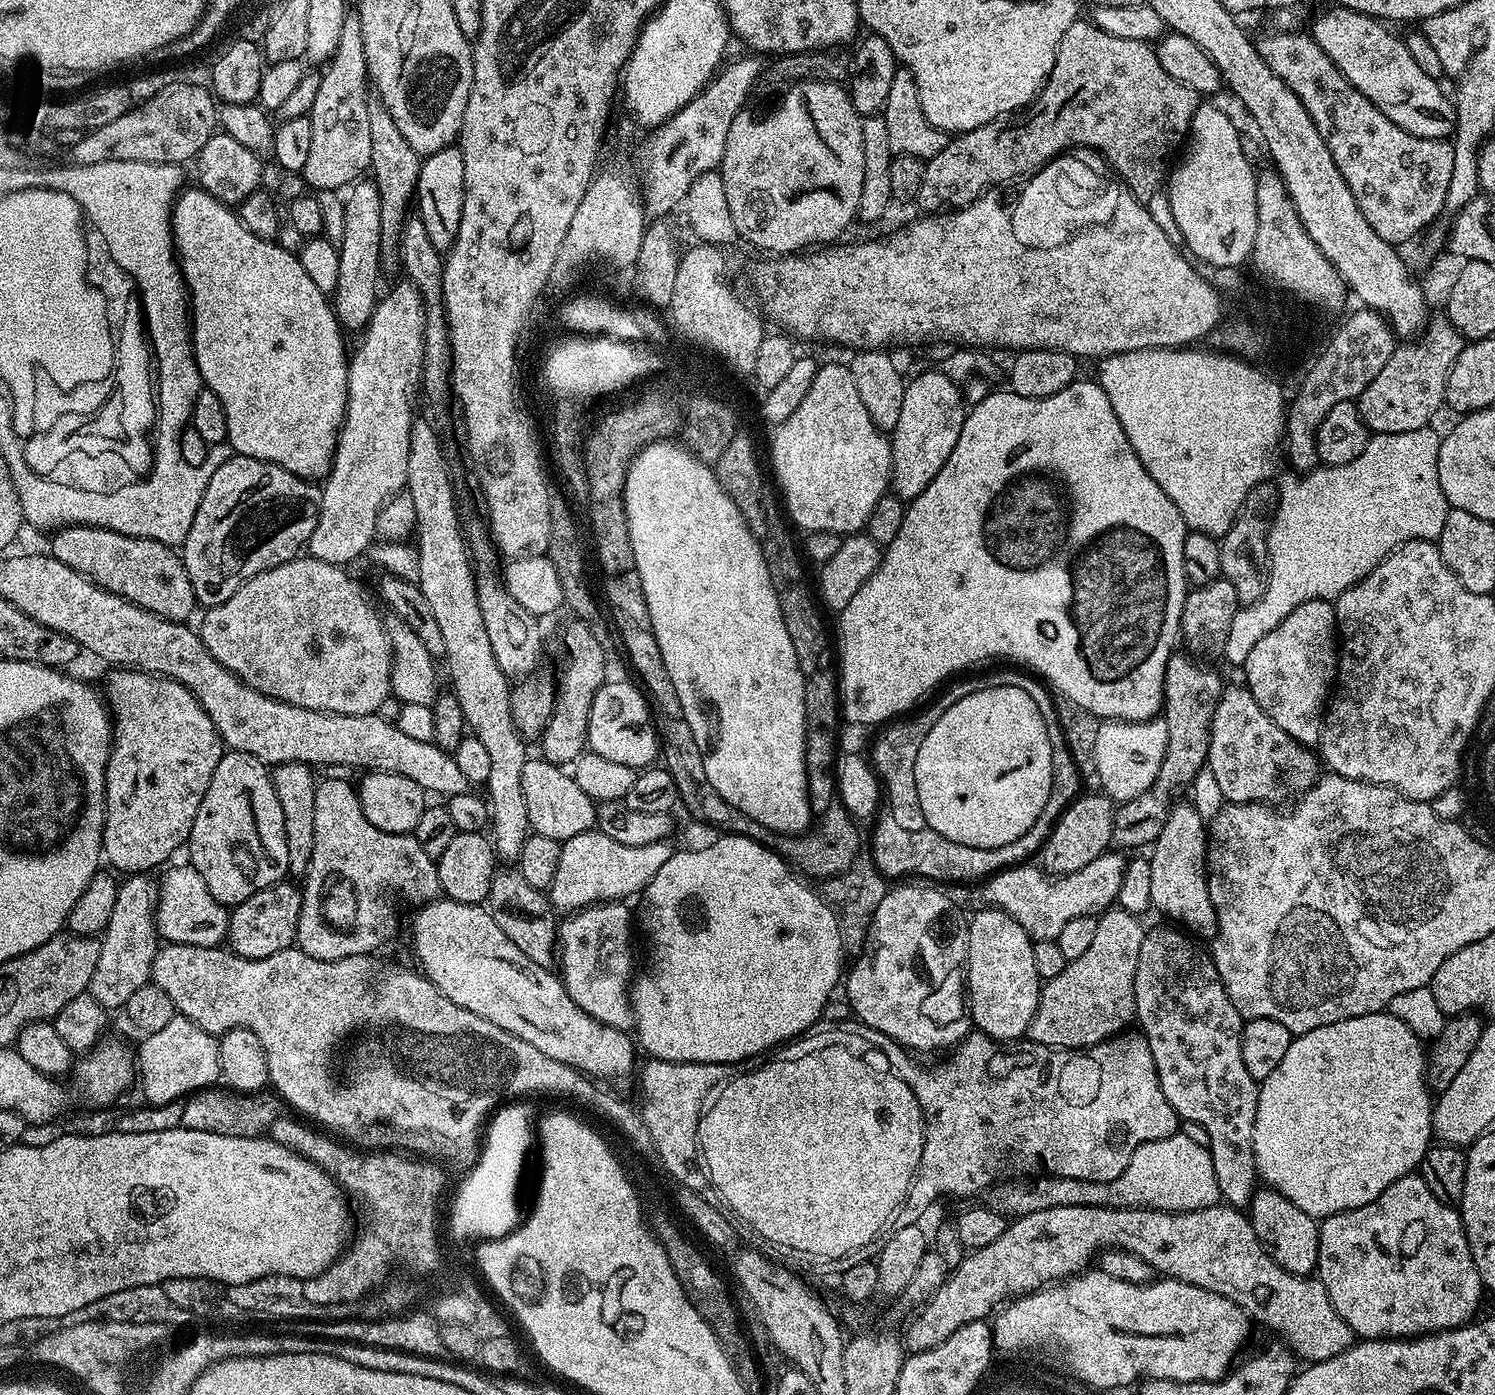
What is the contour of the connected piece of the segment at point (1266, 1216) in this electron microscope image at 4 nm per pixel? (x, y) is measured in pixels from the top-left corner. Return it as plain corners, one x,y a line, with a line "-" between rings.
1264,1186
1257,1191
1250,1205
1250,1219
1254,1234
1264,1243
1264,1249
1272,1255
1274,1262
1295,1276
1312,1276
1317,1271
1320,1225
1310,1214
1298,1210
1280,1193

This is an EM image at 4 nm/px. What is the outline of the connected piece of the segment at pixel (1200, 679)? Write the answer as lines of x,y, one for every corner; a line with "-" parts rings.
1184,650
1173,651
1172,657
1166,662
1166,674
1164,675
1164,702
1162,705
1162,719
1166,722
1168,731
1168,758
1160,771
1158,792
1143,792
1137,800
1125,800
1116,811
1115,828
1112,831
1112,844
1117,849
1140,848
1143,844
1151,845
1162,831
1163,824
1167,820
1168,812
1174,805
1174,798
1180,792
1180,788
1187,789
1192,779
1206,767
1208,763
1208,747
1210,746
1210,726
1214,718
1214,710
1220,701
1220,695
1224,693
1225,681
1220,681
1220,676
1212,668
1207,668
1195,655

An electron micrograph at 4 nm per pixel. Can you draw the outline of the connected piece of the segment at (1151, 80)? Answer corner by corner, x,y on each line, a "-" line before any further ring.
1091,19
1075,20
1070,30
1062,34
1054,66
1043,88
1026,110
1011,118
992,120
969,132
953,135
946,147
926,161
918,197
919,207
924,210
944,210
949,206
963,208
966,204
973,204
993,186
1004,186
1000,184
1015,176
1027,177
1061,152
1079,147
1099,152
1108,161
1108,167
1136,195
1136,199
1146,202
1165,187
1170,172
1168,159
1172,155
1175,157
1185,143
1197,103
1198,93
1189,84
1170,78
1170,74
1162,70
1162,62
1158,62
1151,43
1114,38
1114,34
1106,34
1106,30
1092,23

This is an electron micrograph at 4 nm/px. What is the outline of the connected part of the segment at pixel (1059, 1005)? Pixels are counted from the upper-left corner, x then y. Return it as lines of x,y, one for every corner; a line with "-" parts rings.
1113,906
1106,912
1099,913
1100,925
1098,934
1094,934
1094,942
1086,954
1068,961
1066,970
1056,978
1043,981
1040,990
1038,1010
1034,1010
1034,1018
1030,1022
1026,1036
1035,1044
1044,1044
1047,1048
1057,1050
1083,1050
1095,1044
1103,1044
1113,1036
1123,1033
1128,1023
1136,1020
1136,998
1134,984
1138,970
1138,952
1142,950
1142,942
1146,931
1140,925
1141,917
1135,912
1127,912
1125,908

